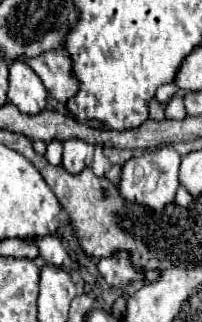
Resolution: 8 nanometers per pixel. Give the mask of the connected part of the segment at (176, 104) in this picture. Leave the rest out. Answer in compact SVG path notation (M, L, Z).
M172 97L166 107L164 107L164 113L168 119L180 119L180 117L186 117L186 109L184 109L184 103L182 103L182 97Z

